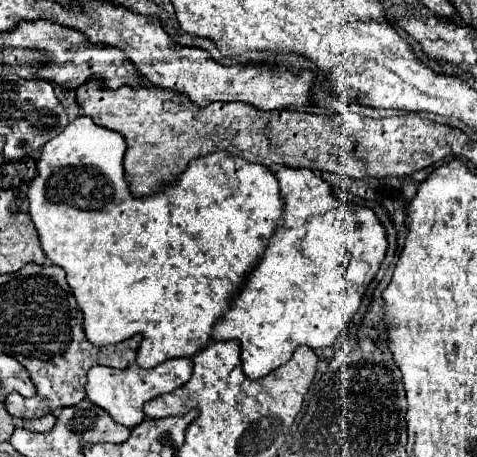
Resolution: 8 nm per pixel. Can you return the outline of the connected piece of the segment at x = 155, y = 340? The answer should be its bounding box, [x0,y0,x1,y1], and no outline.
[27,116,285,368]

